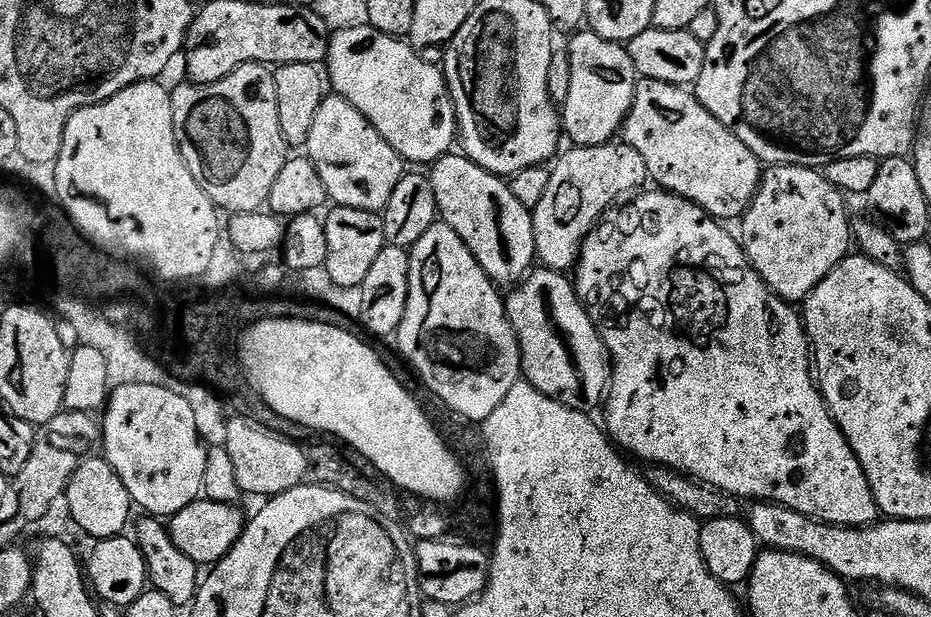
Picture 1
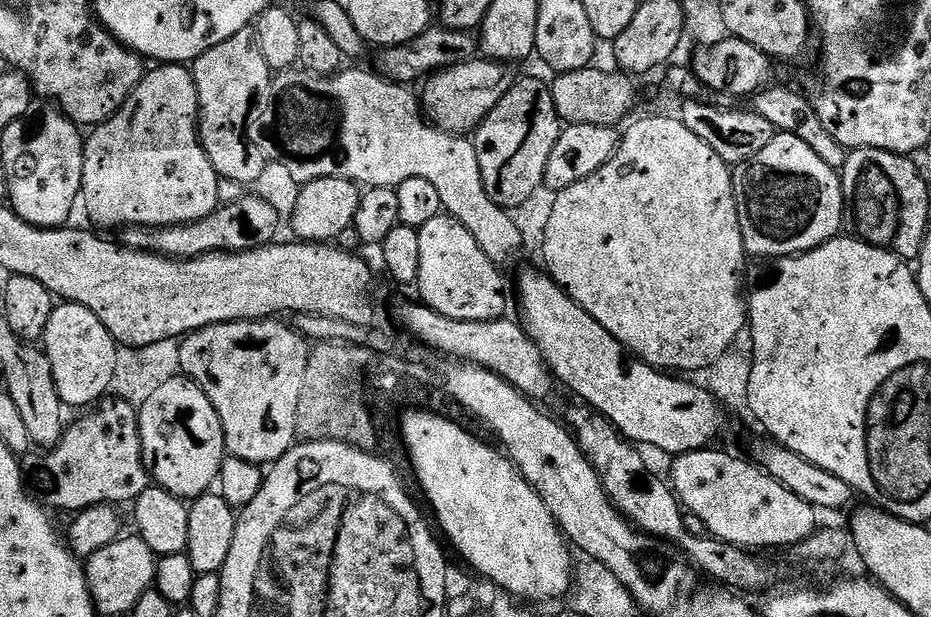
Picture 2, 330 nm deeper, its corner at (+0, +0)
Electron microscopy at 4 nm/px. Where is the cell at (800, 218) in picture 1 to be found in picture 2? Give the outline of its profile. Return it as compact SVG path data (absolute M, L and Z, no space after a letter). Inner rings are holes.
M776 132L769 144L754 154L754 158L735 165L732 189L738 206L742 242L749 257L799 256L801 252L809 252L828 240L837 239L842 232L840 227L846 224L841 173L826 166L826 162L822 162L822 158L818 158L818 154L814 154L814 150L810 150L810 146L806 146L806 142L802 142L794 132Z

